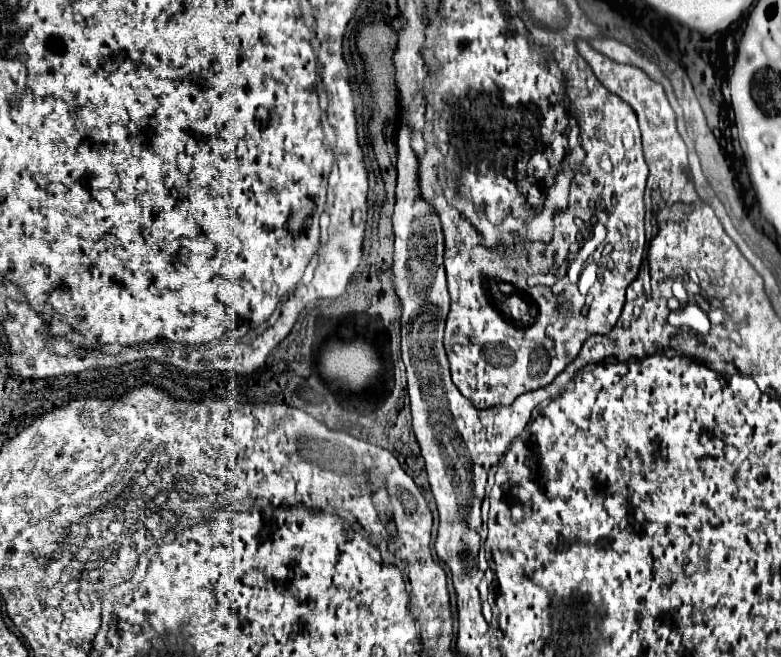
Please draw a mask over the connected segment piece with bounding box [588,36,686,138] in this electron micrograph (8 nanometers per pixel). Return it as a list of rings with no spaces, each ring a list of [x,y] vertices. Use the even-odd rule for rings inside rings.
[[[602,36],[602,38],[590,38],[588,42],[590,42],[590,46],[592,46],[594,50],[602,52],[604,56],[612,58],[614,62],[638,66],[638,68],[642,68],[654,82],[660,82],[660,84],[664,86],[664,92],[666,92],[666,96],[668,96],[668,100],[670,100],[670,104],[672,104],[676,116],[678,116],[678,132],[680,132],[682,138],[686,136],[686,128],[684,128],[684,122],[682,122],[682,110],[680,110],[680,106],[678,106],[678,102],[676,102],[676,98],[674,98],[674,92],[672,92],[672,86],[670,86],[668,78],[658,70],[656,64],[652,64],[648,58],[644,58],[642,54],[634,52],[630,46],[626,46],[626,44],[618,42],[618,40],[614,40],[614,38],[604,38],[604,36]]]

